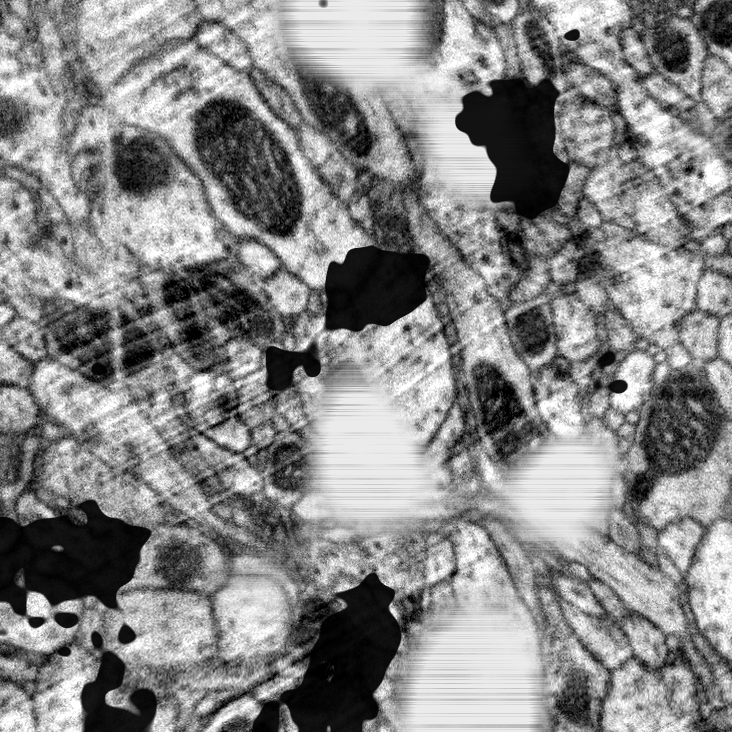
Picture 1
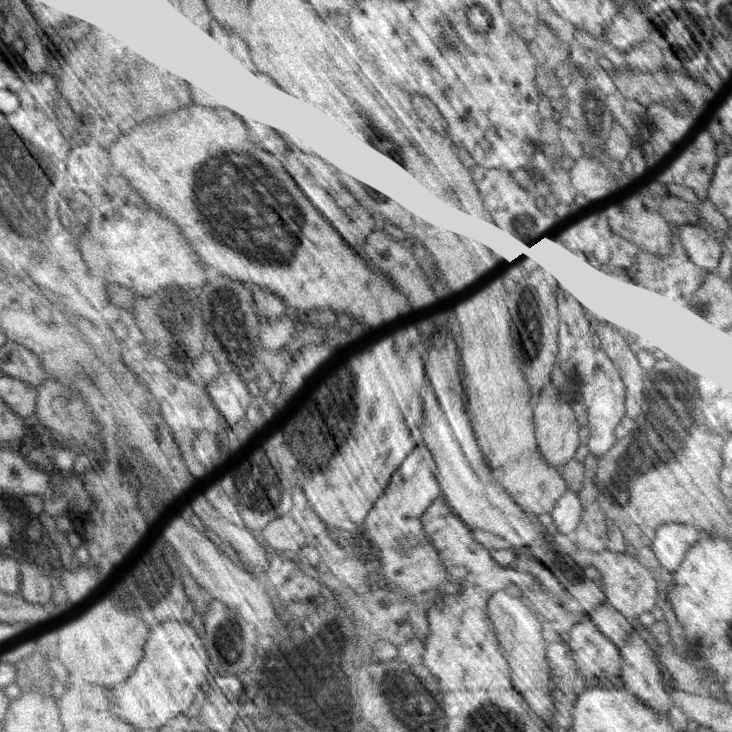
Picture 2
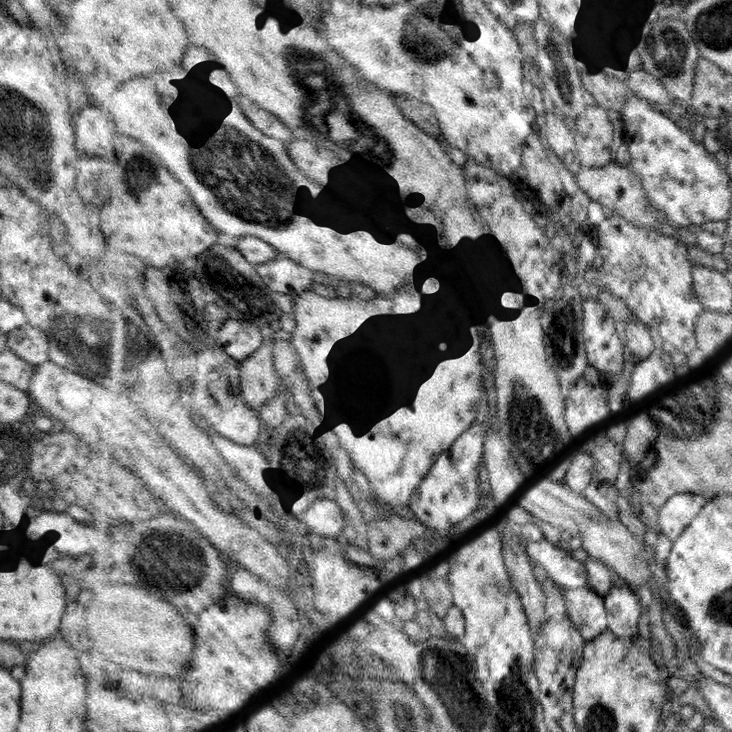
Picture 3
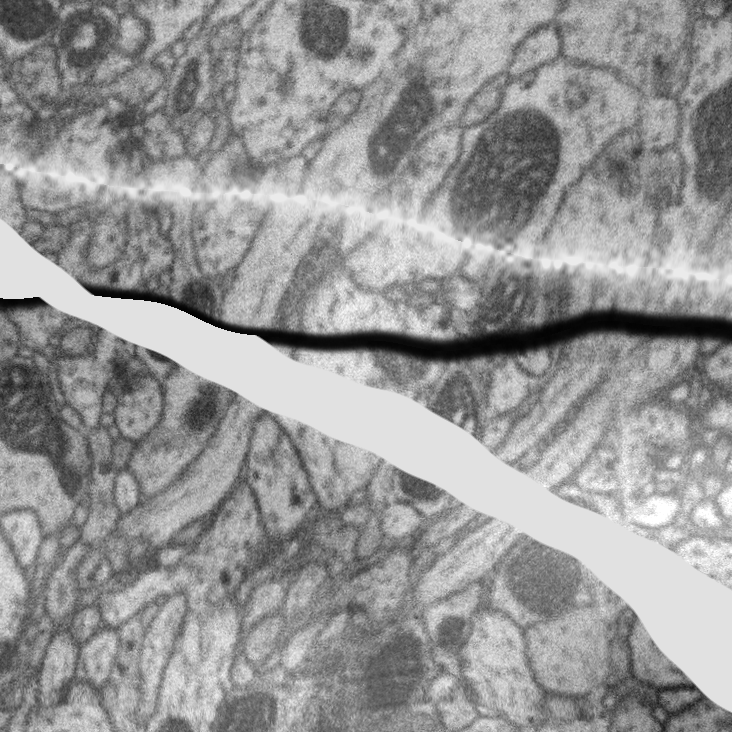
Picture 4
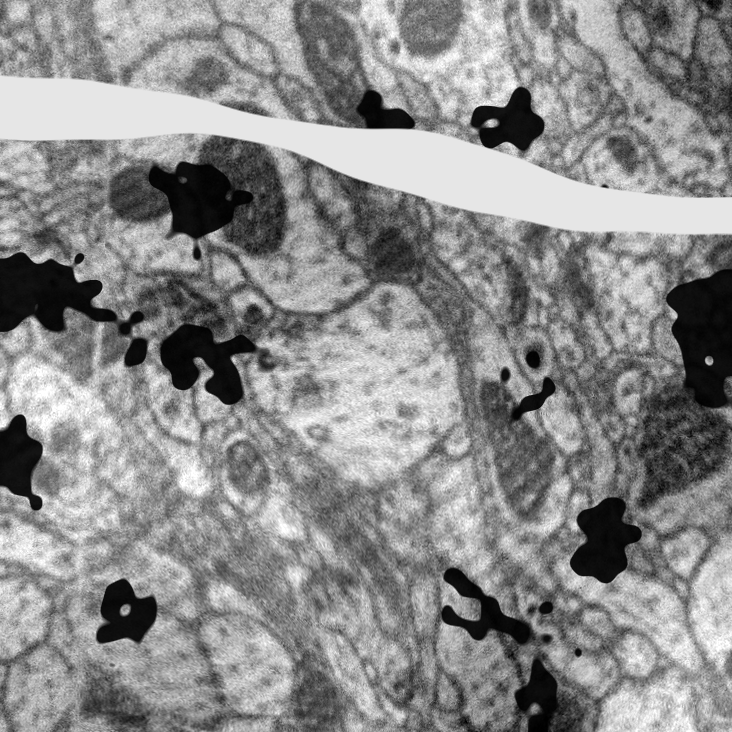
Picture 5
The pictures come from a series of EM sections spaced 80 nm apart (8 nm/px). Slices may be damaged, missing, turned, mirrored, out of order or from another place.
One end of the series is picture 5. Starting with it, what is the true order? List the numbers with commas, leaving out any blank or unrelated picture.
5, 1, 3, 4, 2

